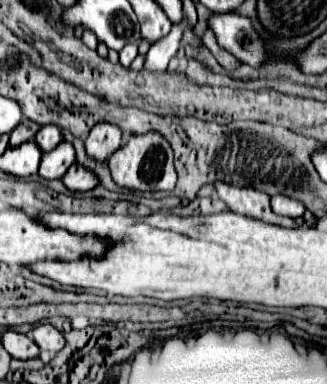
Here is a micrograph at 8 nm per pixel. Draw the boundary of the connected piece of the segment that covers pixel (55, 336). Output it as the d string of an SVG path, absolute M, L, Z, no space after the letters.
M43 323L43 325L37 325L33 327L33 341L37 343L39 349L45 349L45 351L51 351L53 355L59 353L65 345L65 339L63 335L49 323Z

